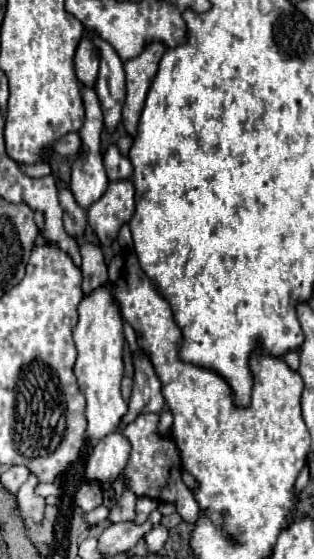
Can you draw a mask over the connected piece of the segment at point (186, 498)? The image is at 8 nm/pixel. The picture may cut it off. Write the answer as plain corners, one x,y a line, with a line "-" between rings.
144,413
136,421
132,421
130,425
126,425
126,429
122,429
124,437
132,445
130,461
124,467
122,477
118,477
116,481
112,481
112,483
108,483
108,485
102,487
104,505
108,509
112,509
122,499
122,493
128,489
136,497
150,497
150,499
156,499
156,501
174,503
178,515
186,523
196,523
202,509
200,509
198,501
194,499
192,491
182,481
182,459
180,459
180,451
176,447
176,441
172,437
160,435
158,421
160,421
160,415
156,415
156,413

